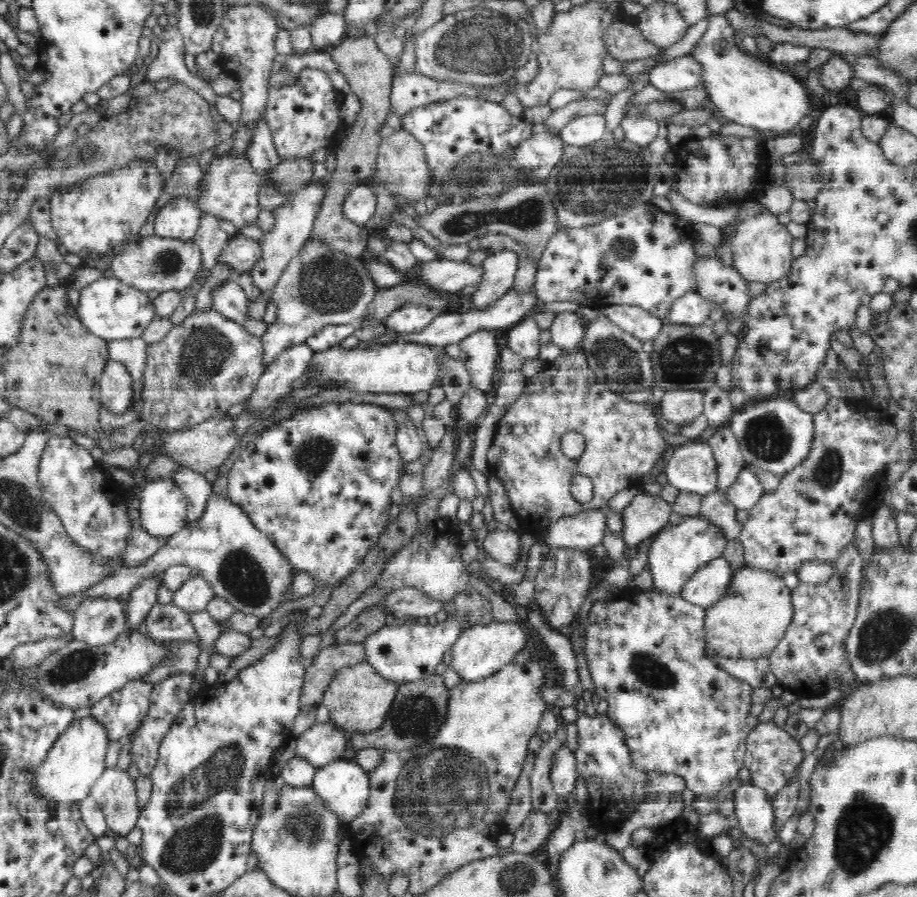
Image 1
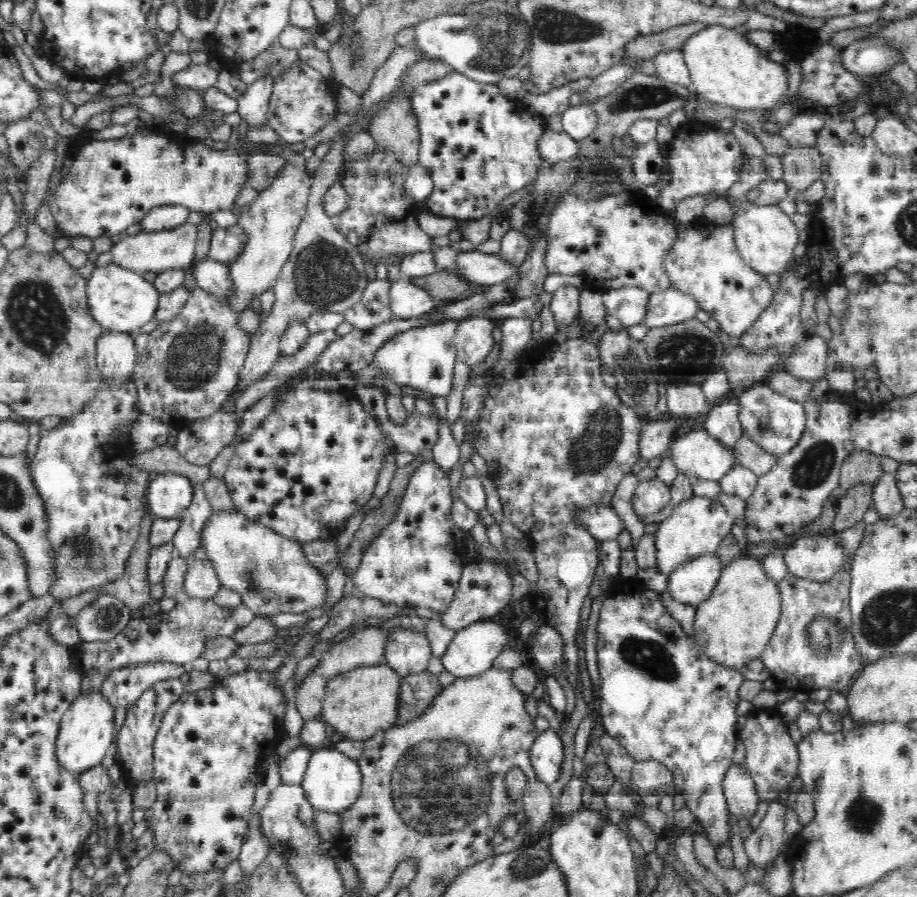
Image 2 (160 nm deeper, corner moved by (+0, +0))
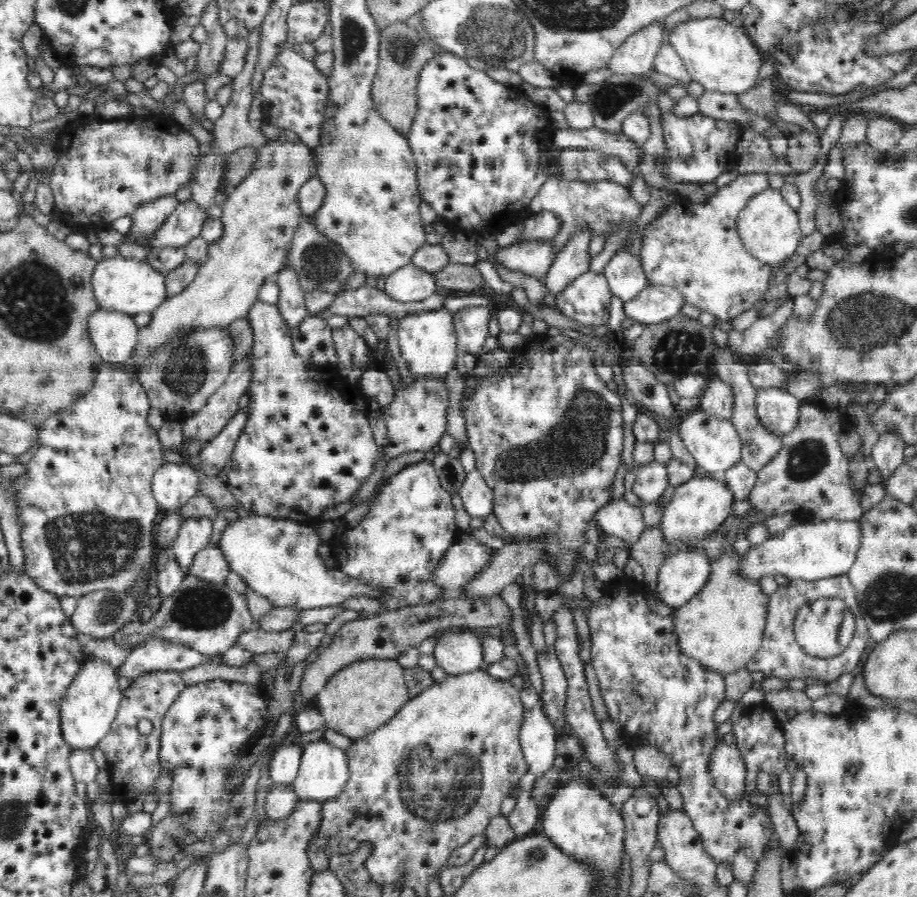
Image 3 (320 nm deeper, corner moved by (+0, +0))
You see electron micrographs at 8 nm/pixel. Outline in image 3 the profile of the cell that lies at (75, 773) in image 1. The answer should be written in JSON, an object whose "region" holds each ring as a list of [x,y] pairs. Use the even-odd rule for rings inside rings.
{"region":[[[90,657],[70,685],[67,695],[62,700],[60,719],[62,741],[66,743],[70,752],[92,753],[92,750],[99,748],[102,740],[110,732],[123,697],[114,672],[115,669],[107,663]]]}

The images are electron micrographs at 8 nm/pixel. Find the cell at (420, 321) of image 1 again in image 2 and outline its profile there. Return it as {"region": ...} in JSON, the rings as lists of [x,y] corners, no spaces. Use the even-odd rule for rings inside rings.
{"region":[[[404,281],[392,282],[388,289],[390,313],[396,320],[410,320],[430,315],[436,308],[437,302],[422,289],[418,289]]]}

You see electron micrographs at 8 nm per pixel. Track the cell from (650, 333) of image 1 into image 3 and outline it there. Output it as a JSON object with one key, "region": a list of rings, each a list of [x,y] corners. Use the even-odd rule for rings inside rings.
{"region":[[[616,253],[603,271],[610,294],[626,306],[648,286],[644,269],[628,253]]]}

